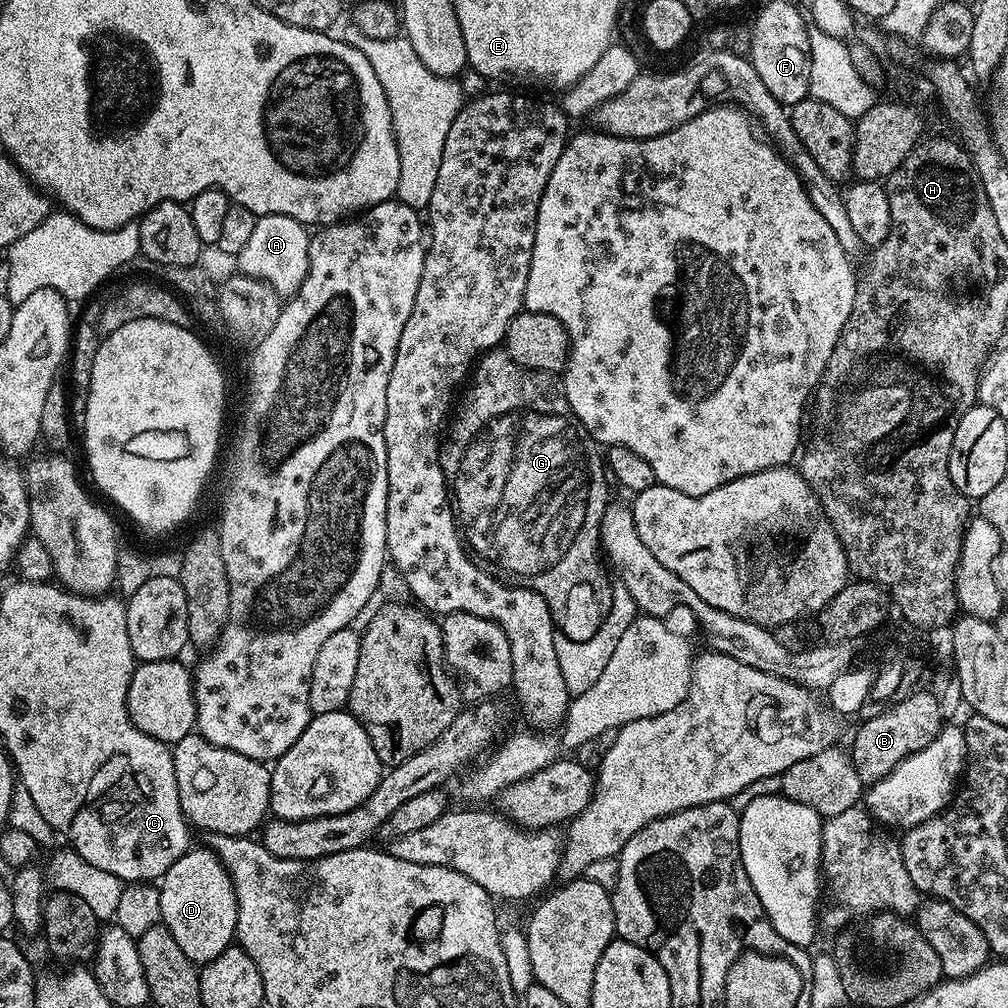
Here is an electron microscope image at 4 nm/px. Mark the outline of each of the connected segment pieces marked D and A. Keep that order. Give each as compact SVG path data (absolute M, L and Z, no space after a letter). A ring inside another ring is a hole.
M189 847L164 871L158 887L162 924L195 965L209 964L233 943L236 934L234 886L223 862L211 848Z
M270 214L257 219L252 237L242 246L239 271L269 284L282 298L290 298L299 289L308 273L308 241L310 232L305 225L282 214Z

